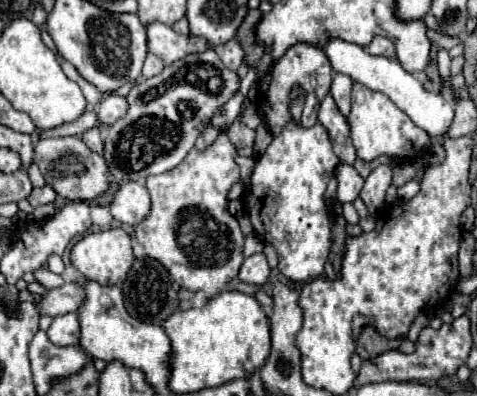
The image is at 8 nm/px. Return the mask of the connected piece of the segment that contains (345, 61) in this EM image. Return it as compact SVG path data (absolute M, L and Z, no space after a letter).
M330 39L330 43L324 47L332 69L336 73L344 73L350 75L354 81L370 87L372 91L380 91L384 95L388 95L406 115L410 115L410 119L422 127L430 137L440 137L448 131L452 119L454 119L454 107L452 103L448 103L440 93L436 91L426 91L422 87L422 83L408 73L396 59L386 59L386 57L376 57L370 55L364 47L340 41L340 39Z

